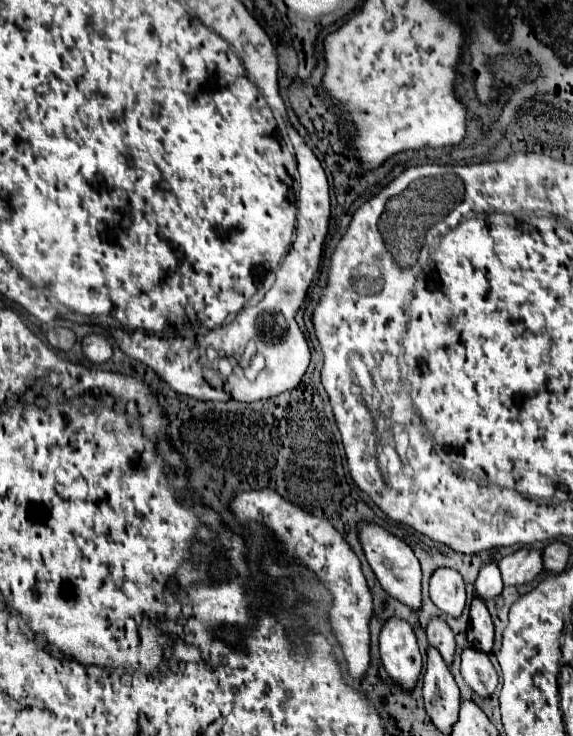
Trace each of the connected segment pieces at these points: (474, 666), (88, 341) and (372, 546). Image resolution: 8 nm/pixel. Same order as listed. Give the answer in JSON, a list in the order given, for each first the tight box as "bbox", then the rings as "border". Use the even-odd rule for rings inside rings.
[{"bbox":[461,648,497,698],"border":[[[465,648],[461,654],[461,674],[469,688],[481,698],[491,696],[497,688],[497,672],[485,652]]]},{"bbox":[81,334,113,364],"border":[[[89,334],[83,338],[81,342],[83,346],[83,354],[91,364],[103,364],[113,356],[113,348],[109,344],[109,340],[101,334]]]},{"bbox":[359,522,421,612],"border":[[[373,522],[359,524],[359,540],[365,550],[367,562],[373,568],[381,588],[391,598],[409,606],[413,612],[419,612],[421,610],[421,566],[419,566],[419,560],[415,558],[413,550],[405,542],[401,542],[399,538],[395,538],[393,534],[389,534],[387,530],[383,530],[381,526],[377,526]]]}]

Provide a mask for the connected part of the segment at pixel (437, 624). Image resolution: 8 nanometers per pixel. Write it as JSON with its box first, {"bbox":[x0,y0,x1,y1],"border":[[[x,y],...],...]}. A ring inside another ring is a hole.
{"bbox":[427,618,455,666],"border":[[[433,618],[429,622],[429,626],[427,626],[427,640],[429,640],[429,646],[439,650],[439,654],[445,660],[445,664],[451,666],[453,658],[455,658],[455,638],[453,638],[451,628],[441,618]]]}

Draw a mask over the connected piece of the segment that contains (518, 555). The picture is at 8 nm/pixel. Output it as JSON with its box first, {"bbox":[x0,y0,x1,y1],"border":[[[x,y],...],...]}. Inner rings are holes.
{"bbox":[499,550,541,586],"border":[[[517,550],[515,554],[505,556],[499,562],[501,578],[505,586],[521,586],[531,582],[541,570],[541,552],[539,550]]]}

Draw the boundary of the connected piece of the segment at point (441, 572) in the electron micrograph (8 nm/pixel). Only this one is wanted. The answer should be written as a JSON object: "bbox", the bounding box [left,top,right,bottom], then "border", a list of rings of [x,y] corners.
{"bbox":[429,568,465,618],"border":[[[451,568],[435,570],[429,584],[429,596],[443,614],[459,618],[465,608],[465,584],[461,574]]]}

